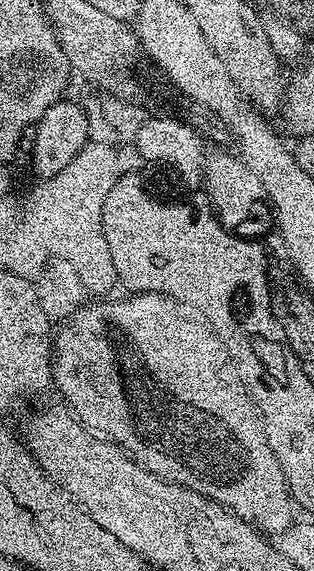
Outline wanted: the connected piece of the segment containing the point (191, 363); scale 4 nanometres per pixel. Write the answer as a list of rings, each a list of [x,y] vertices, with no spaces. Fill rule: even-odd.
[[[137,292],[127,294],[124,300],[107,300],[104,304],[91,303],[84,303],[72,314],[70,320],[60,327],[63,329],[60,332],[58,329],[53,336],[53,384],[54,387],[59,387],[59,392],[63,395],[64,402],[67,403],[64,405],[74,412],[90,432],[119,445],[132,460],[153,474],[157,474],[161,479],[185,486],[225,506],[230,512],[240,516],[246,524],[254,524],[264,534],[286,532],[293,523],[293,517],[291,517],[293,501],[291,490],[287,487],[287,479],[281,470],[281,462],[269,446],[263,419],[259,417],[259,407],[251,401],[247,387],[240,380],[239,373],[235,371],[235,366],[231,363],[231,356],[227,353],[225,342],[211,329],[210,322],[192,304],[186,304],[169,294],[160,292]]]

